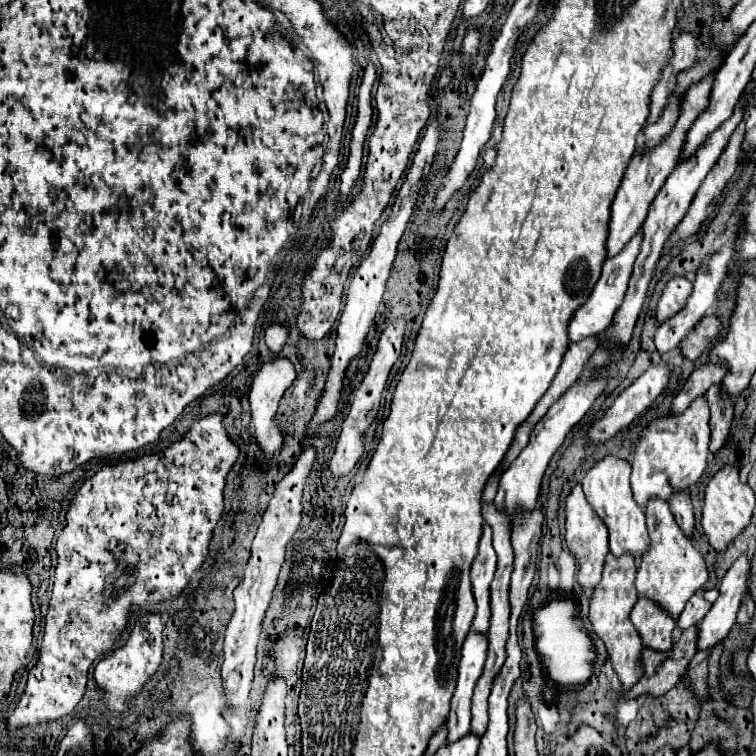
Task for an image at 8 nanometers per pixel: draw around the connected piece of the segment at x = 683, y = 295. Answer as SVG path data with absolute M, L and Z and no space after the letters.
M672 277L664 291L662 291L662 297L658 301L658 307L656 307L656 319L662 323L666 319L670 319L670 315L676 315L686 299L690 297L690 291L692 291L692 283L684 277Z

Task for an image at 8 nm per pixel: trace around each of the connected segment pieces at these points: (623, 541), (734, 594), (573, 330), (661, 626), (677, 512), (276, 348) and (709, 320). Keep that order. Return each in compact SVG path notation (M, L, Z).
M608 455L588 469L588 473L582 479L582 487L584 487L586 499L592 505L594 513L604 521L604 525L610 531L610 551L614 555L622 555L624 551L630 551L636 557L642 555L642 551L646 551L650 539L648 539L648 531L646 531L644 509L632 497L630 463L616 455Z
M742 555L734 561L720 583L720 597L712 603L712 609L698 625L698 651L712 649L718 645L736 623L736 611L740 607L742 593L746 591L748 557Z
M638 233L634 239L630 239L630 243L614 259L604 261L602 275L600 275L598 283L594 285L590 299L586 299L586 303L582 303L582 307L578 307L570 319L570 325L568 325L570 343L582 341L586 337L594 337L610 325L610 319L614 317L614 311L618 309L618 303L622 303L622 295L626 293L626 279L630 279L630 267L634 265L634 259L638 255L638 239L642 239L642 233Z
M640 595L630 613L630 621L638 629L646 647L656 651L670 651L672 629L676 621L666 609L658 607L658 603L654 603L652 599Z
M674 491L674 495L668 499L668 503L670 503L672 515L676 517L676 523L690 537L694 531L694 513L692 513L690 491Z
M272 325L266 329L266 345L270 347L272 353L280 353L286 339L288 339L288 331L280 325Z
M704 315L696 327L690 331L690 335L686 335L686 339L682 339L682 343L678 345L682 355L690 361L696 361L704 349L708 349L720 335L720 321L716 315Z

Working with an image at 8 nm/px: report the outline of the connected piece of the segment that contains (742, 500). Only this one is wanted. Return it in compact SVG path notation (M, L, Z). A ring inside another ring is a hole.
M736 465L722 467L706 485L702 507L702 529L710 539L710 545L718 551L726 549L734 537L738 537L750 523L754 509L754 491L748 483L740 481L740 469Z

